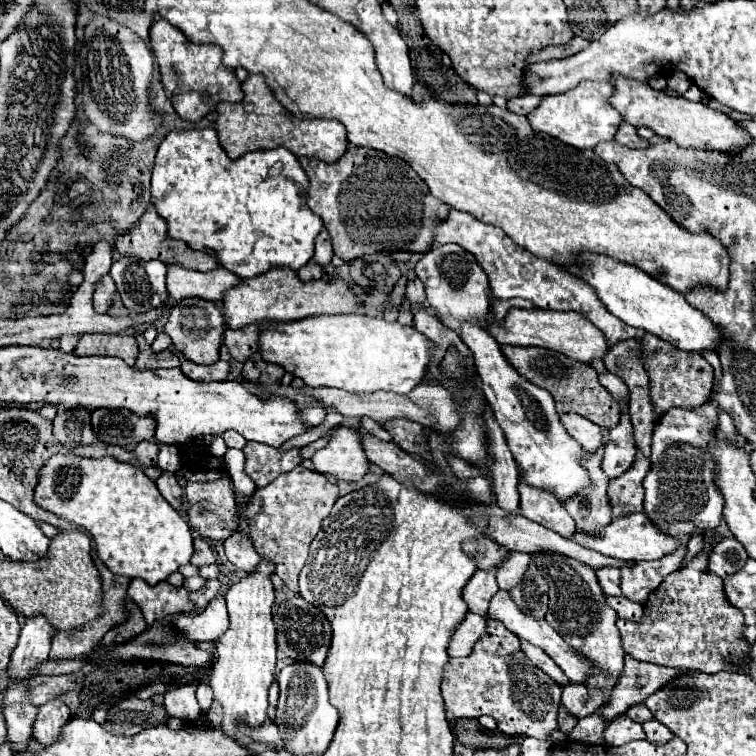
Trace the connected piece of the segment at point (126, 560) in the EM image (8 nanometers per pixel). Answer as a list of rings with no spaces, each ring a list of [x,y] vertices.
[[[54,454],[38,472],[38,484],[34,488],[34,504],[48,510],[48,512],[54,512],[56,516],[80,526],[80,528],[86,528],[92,538],[96,540],[96,548],[98,548],[98,556],[100,560],[114,572],[114,574],[124,574],[128,578],[142,578],[144,582],[148,582],[150,586],[166,580],[172,572],[176,572],[182,564],[188,564],[190,562],[190,556],[192,556],[192,530],[188,526],[188,522],[162,498],[162,494],[158,492],[156,484],[142,472],[140,466],[136,464],[128,464],[128,462],[118,462],[116,458],[112,456],[104,456],[104,458],[80,458],[76,454]]]

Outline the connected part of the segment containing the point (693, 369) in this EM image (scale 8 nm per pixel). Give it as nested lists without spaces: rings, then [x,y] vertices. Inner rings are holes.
[[[644,334],[640,340],[642,350],[642,364],[650,376],[650,402],[656,414],[664,414],[666,410],[680,406],[680,408],[696,408],[702,406],[710,394],[714,384],[714,370],[698,352],[682,352],[674,348],[670,342],[660,340],[654,334]]]

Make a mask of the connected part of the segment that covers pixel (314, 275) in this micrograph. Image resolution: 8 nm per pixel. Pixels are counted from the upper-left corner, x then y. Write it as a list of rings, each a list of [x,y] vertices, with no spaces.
[[[310,260],[306,266],[302,266],[300,270],[298,270],[298,276],[300,276],[300,280],[304,280],[304,282],[308,282],[308,280],[318,280],[318,278],[322,278],[322,266],[318,266],[314,260]]]

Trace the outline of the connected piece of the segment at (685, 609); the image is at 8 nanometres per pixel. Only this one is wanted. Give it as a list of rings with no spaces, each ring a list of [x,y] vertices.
[[[704,536],[704,550],[700,550],[684,568],[666,576],[662,584],[650,592],[640,624],[622,618],[618,620],[622,648],[626,654],[642,662],[702,670],[706,674],[716,674],[720,670],[734,672],[734,664],[730,662],[734,658],[748,656],[750,644],[742,640],[744,616],[738,608],[730,608],[730,604],[726,604],[722,578],[708,572],[710,552],[712,542]]]

